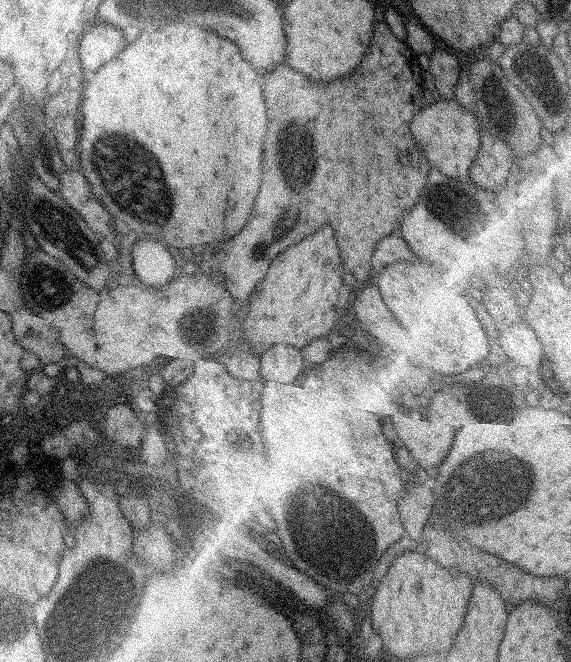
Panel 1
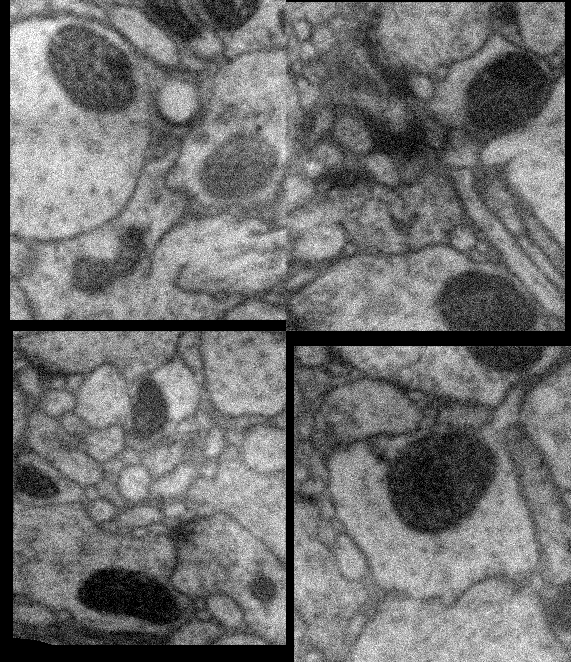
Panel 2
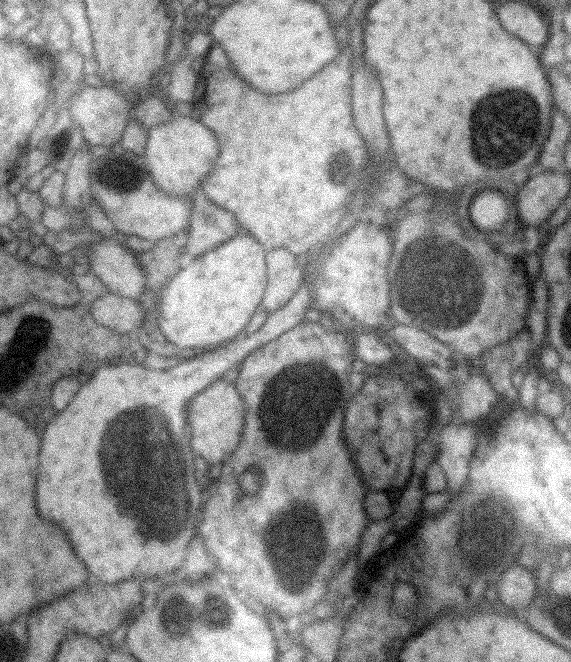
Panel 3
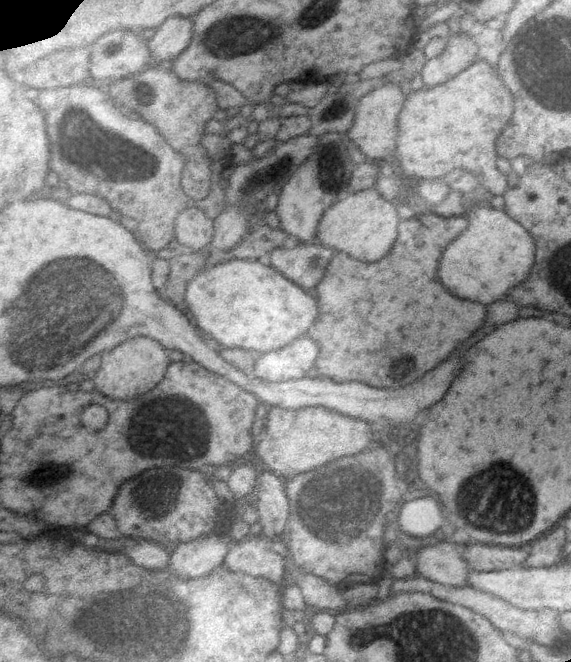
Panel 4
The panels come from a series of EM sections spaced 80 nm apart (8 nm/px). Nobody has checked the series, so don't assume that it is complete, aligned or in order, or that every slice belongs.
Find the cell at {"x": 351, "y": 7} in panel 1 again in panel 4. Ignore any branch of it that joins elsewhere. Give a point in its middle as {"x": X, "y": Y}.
{"x": 494, "y": 256}

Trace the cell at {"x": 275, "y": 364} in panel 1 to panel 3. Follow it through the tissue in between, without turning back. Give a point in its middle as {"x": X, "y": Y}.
{"x": 373, "y": 350}

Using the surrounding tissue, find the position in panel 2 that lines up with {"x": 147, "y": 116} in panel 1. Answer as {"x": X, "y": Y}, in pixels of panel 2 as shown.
{"x": 31, "y": 86}

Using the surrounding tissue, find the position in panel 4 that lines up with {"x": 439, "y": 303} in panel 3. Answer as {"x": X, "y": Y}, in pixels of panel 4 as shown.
{"x": 322, "y": 511}

